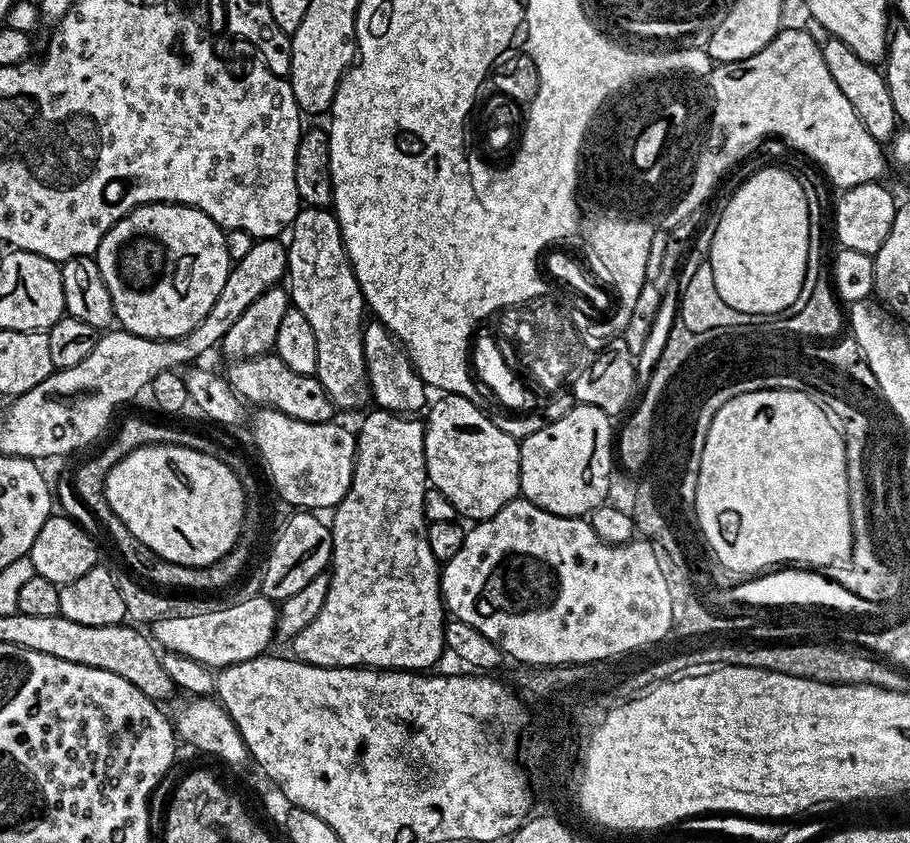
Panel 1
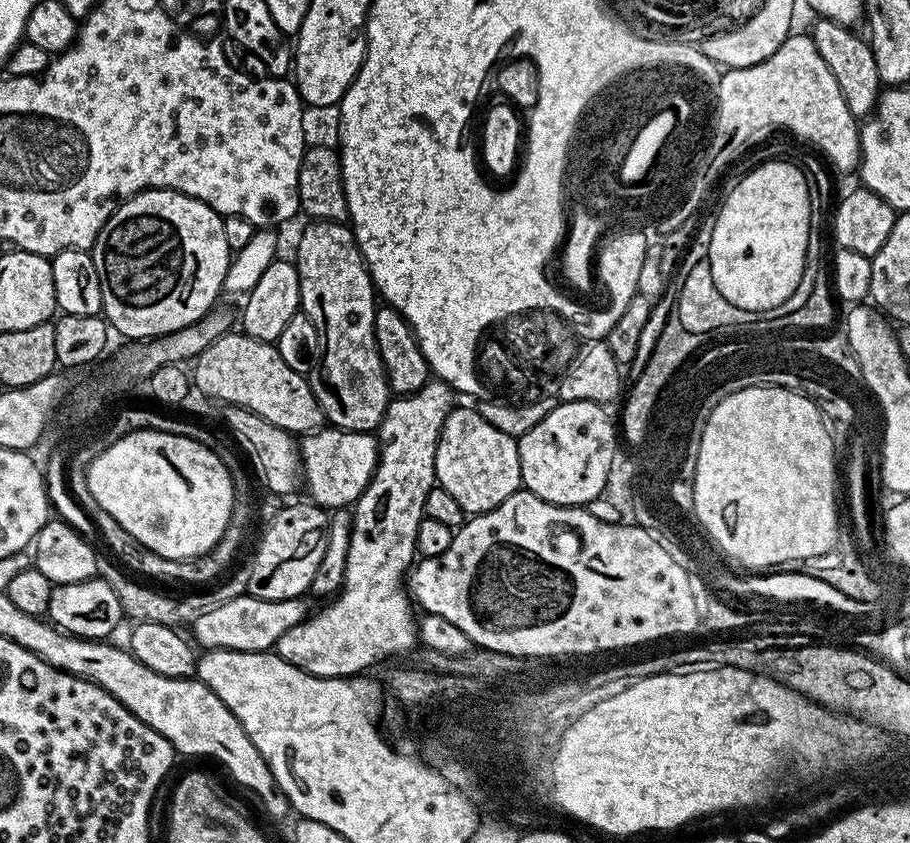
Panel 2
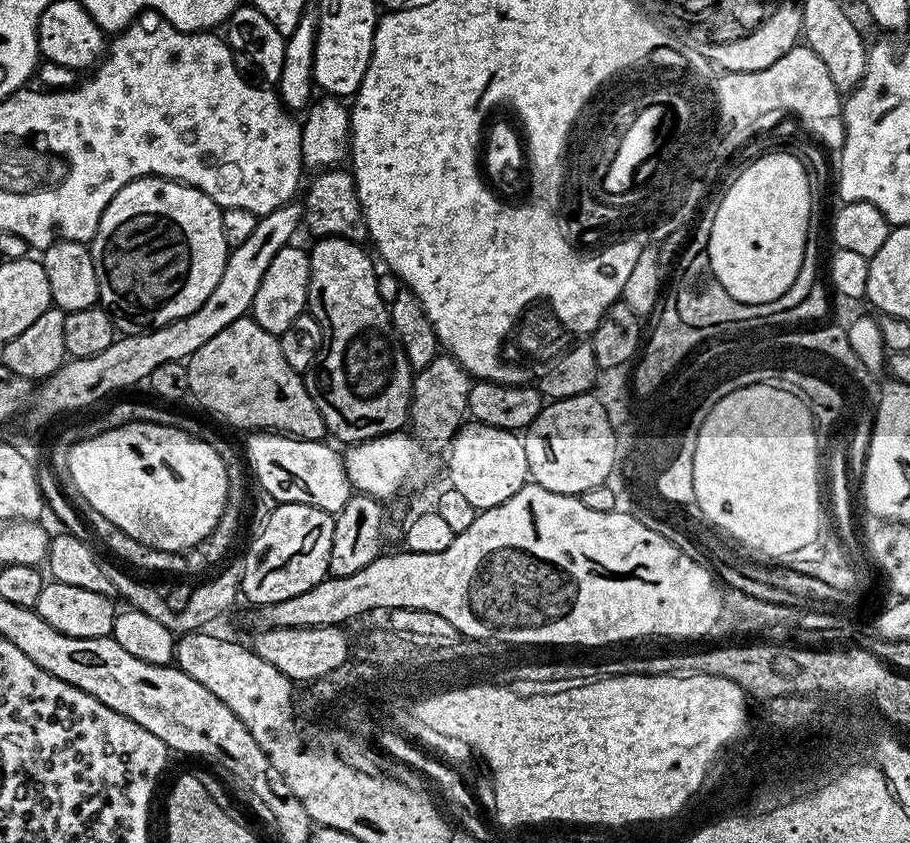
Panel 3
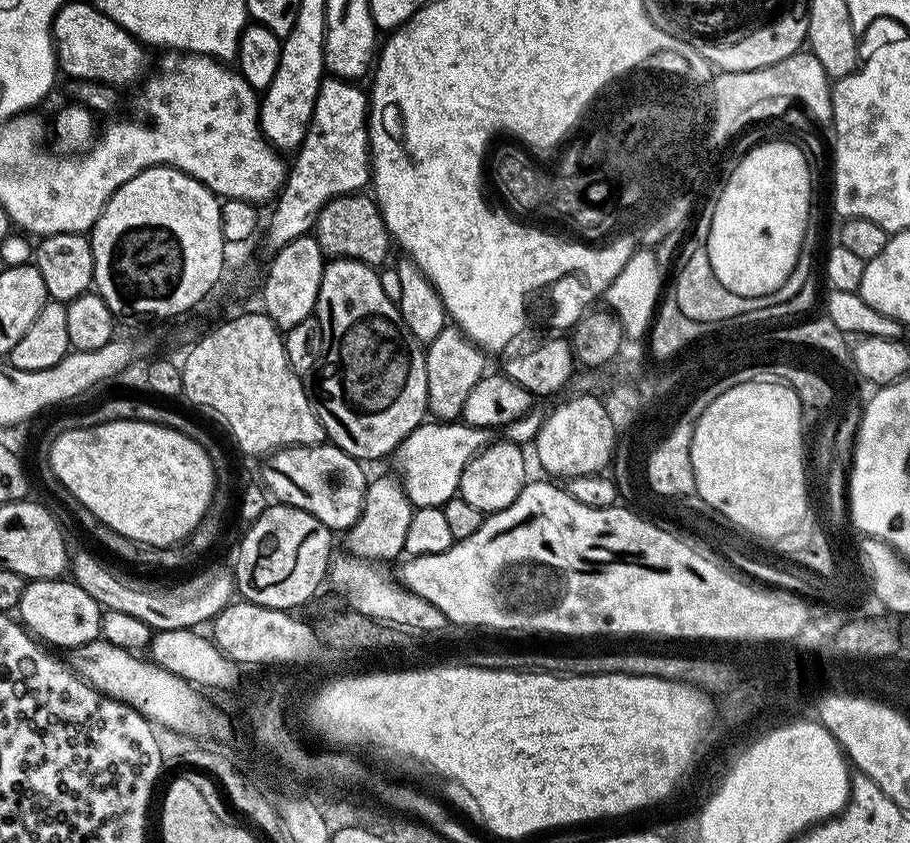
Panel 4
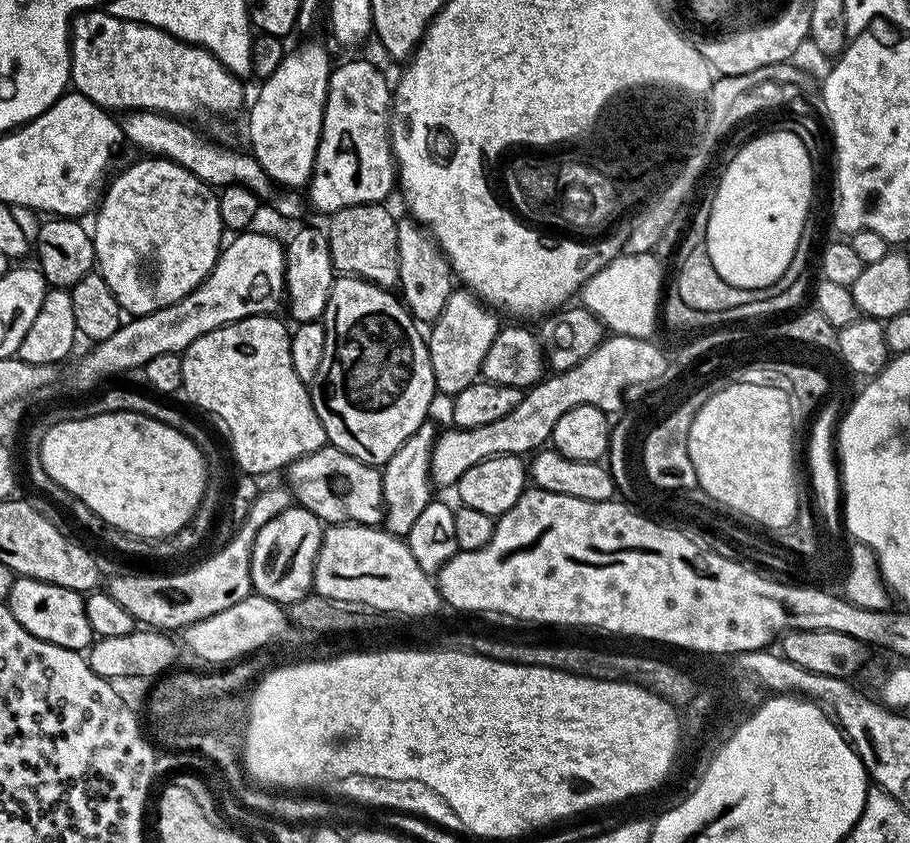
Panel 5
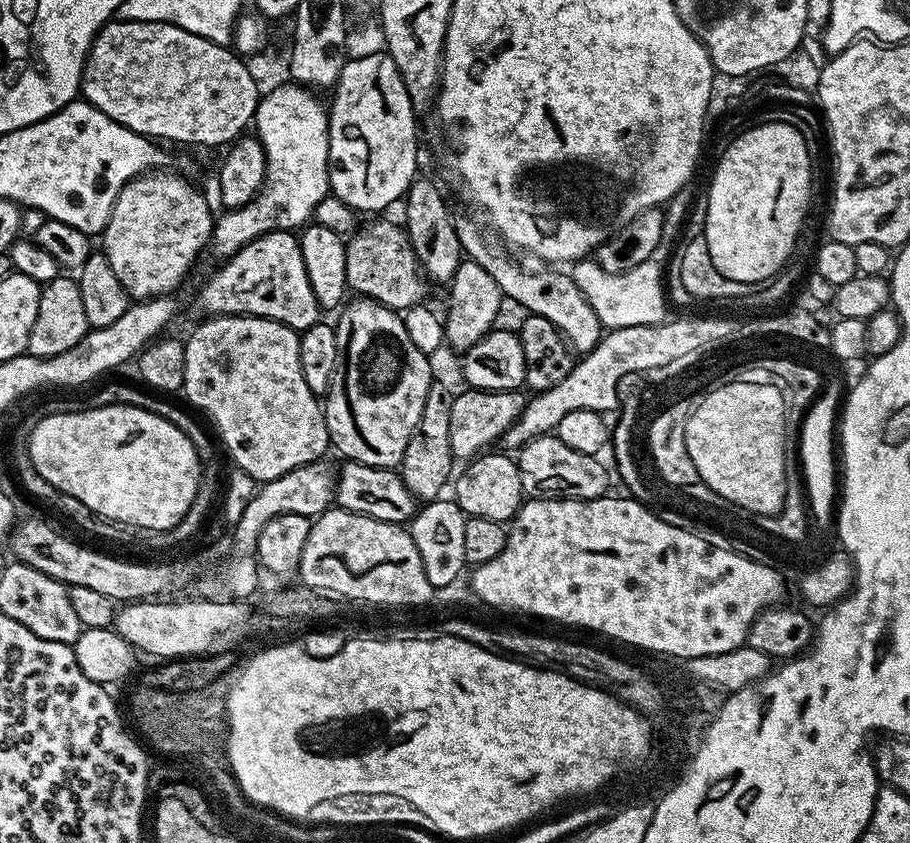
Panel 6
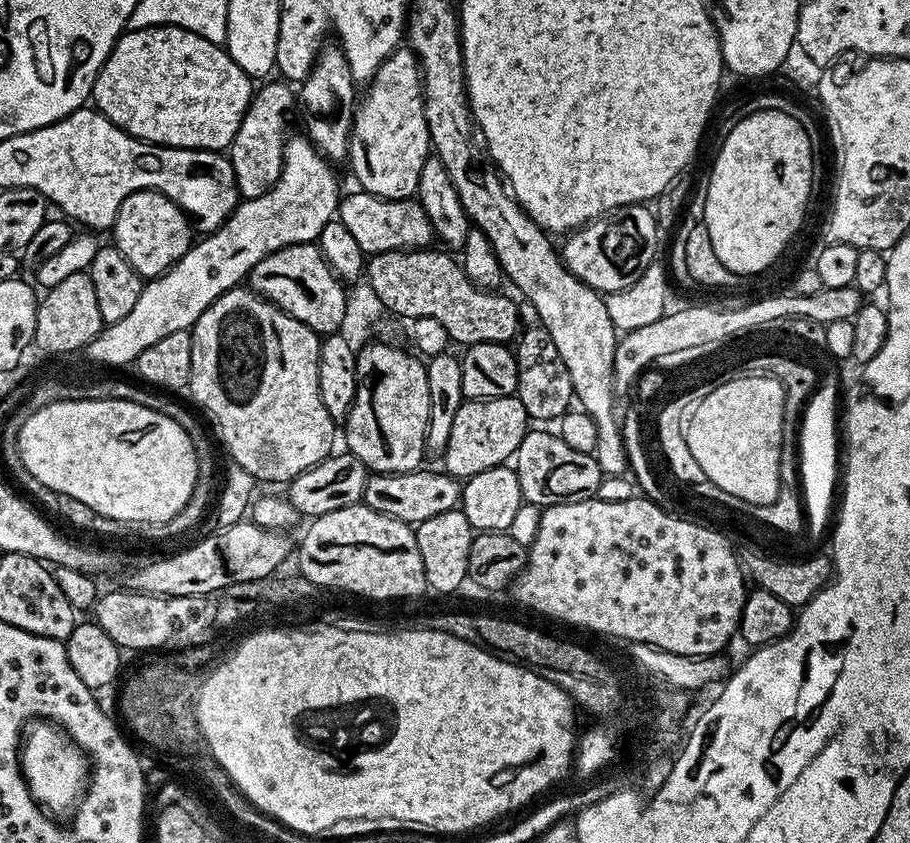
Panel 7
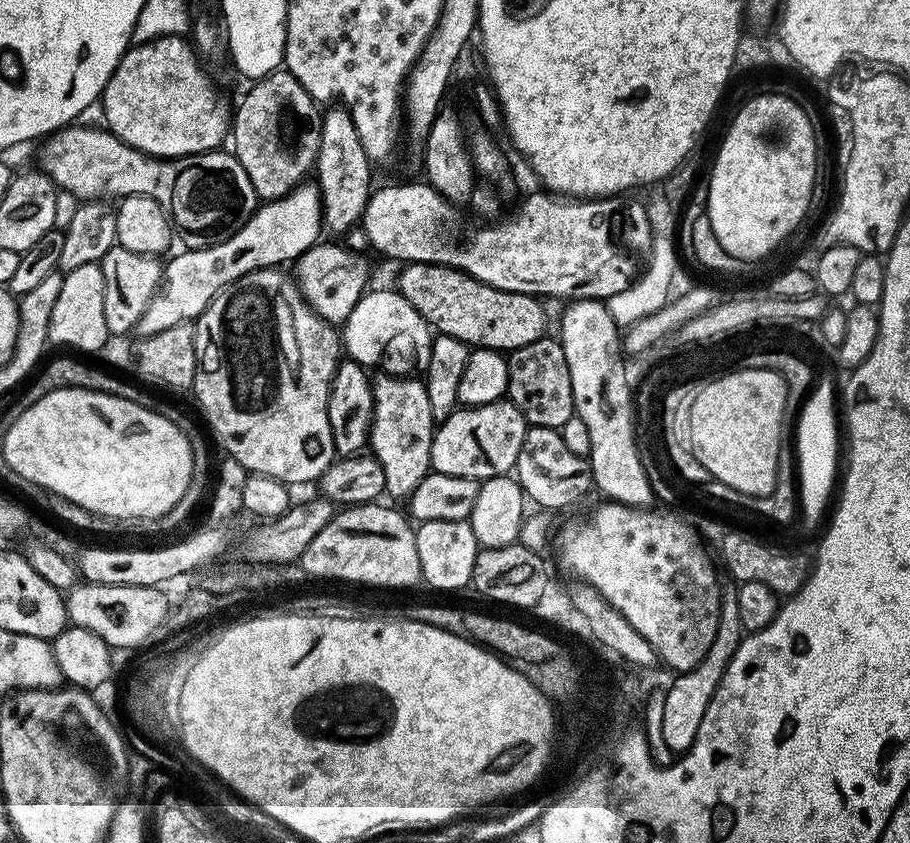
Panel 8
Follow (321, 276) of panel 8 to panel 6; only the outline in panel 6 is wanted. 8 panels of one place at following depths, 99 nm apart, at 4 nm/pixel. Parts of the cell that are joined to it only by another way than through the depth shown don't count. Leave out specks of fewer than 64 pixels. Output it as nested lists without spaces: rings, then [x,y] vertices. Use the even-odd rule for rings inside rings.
[[[295,231],[262,234],[221,264],[224,265],[201,286],[196,300],[205,317],[261,316],[282,322],[299,333],[321,323],[322,309],[314,298]]]

